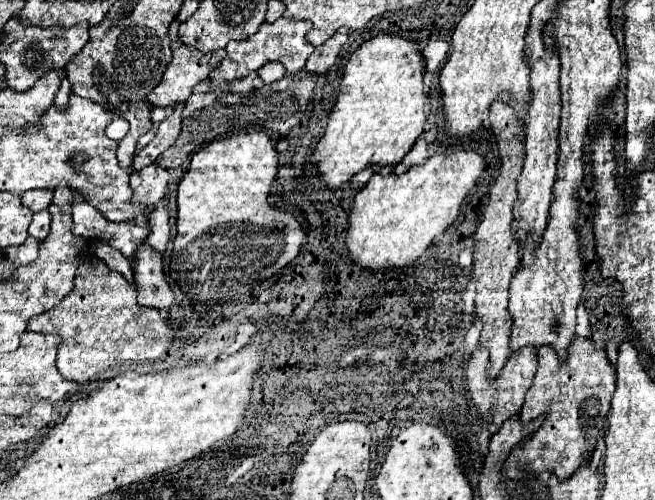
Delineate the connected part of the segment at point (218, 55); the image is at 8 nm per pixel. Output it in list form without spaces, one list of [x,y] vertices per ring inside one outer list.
[[[178,45],[174,49],[174,57],[162,75],[158,87],[146,97],[154,107],[168,107],[176,103],[184,103],[194,85],[208,79],[210,71],[226,57],[224,49],[214,53],[202,53],[198,49],[190,49],[186,45]]]

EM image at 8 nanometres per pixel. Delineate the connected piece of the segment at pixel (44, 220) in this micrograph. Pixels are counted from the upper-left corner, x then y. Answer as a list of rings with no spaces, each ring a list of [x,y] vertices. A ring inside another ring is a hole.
[[[38,211],[34,213],[34,219],[28,227],[28,235],[36,237],[36,239],[44,239],[50,233],[50,213],[48,211]]]

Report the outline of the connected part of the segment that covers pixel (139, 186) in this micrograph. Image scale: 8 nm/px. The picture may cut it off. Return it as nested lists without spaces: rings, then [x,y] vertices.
[[[152,163],[140,171],[132,171],[130,185],[134,189],[134,203],[156,207],[168,189],[168,171],[158,163]]]

